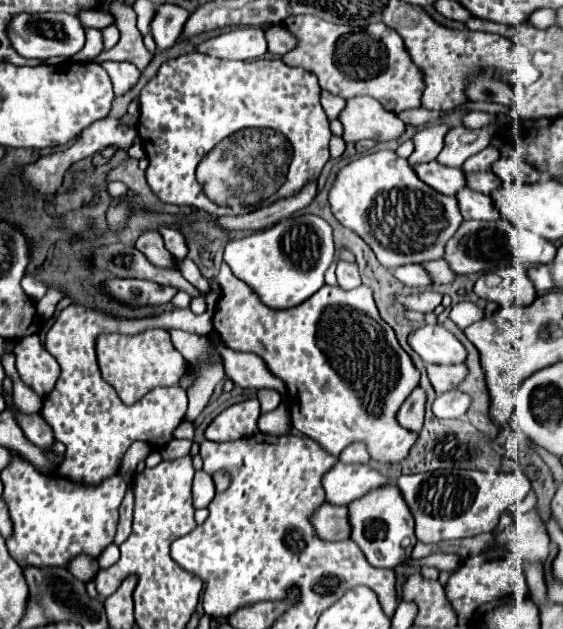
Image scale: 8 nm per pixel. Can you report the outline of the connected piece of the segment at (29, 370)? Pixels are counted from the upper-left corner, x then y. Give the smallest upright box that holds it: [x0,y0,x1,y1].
[16,336,60,396]

